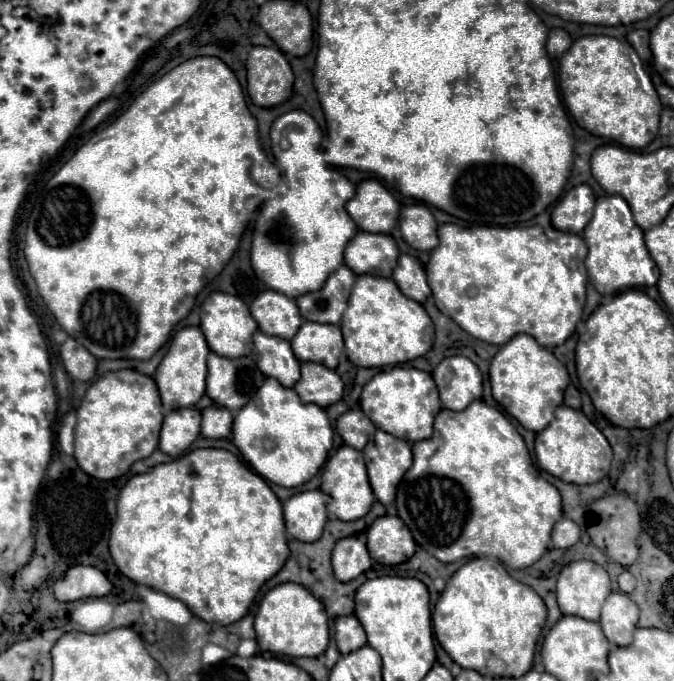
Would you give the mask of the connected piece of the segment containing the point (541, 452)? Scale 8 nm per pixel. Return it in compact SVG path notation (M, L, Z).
M560 405L556 409L556 419L536 435L534 453L542 471L548 471L550 475L574 485L588 485L604 479L612 461L612 447L598 427L590 423L582 411L570 409L566 405Z

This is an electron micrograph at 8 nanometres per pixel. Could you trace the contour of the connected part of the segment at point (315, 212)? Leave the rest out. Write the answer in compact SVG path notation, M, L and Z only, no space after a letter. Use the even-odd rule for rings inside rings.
M300 109L288 111L280 115L270 129L270 141L272 141L272 153L278 161L282 173L284 173L284 189L278 199L272 203L262 203L256 223L254 223L254 235L252 235L252 249L250 249L250 263L256 273L256 277L274 291L280 291L292 299L312 293L316 289L322 289L324 281L330 273L334 273L342 265L342 253L344 245L356 235L356 223L346 213L346 201L354 197L354 185L334 167L322 165L322 157L318 151L318 145L322 141L322 131L318 123Z

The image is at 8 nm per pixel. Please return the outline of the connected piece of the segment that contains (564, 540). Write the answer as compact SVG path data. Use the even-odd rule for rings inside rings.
M562 517L556 525L554 525L554 531L552 531L552 545L554 547L572 547L574 543L578 543L580 539L580 527L568 519L568 517Z

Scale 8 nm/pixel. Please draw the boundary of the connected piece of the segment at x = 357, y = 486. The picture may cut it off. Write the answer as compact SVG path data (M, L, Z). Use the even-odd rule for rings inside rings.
M342 445L324 465L322 491L332 497L332 501L326 509L328 509L328 513L336 515L336 519L356 521L356 519L364 517L374 503L374 493L372 493L372 487L368 483L368 473L366 473L362 451L356 451L348 445Z

